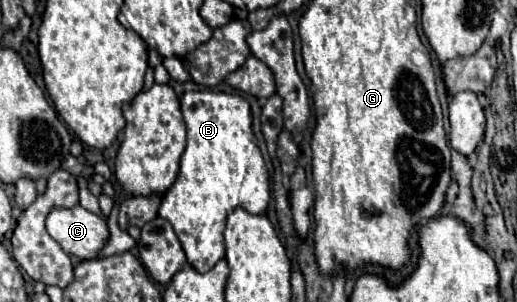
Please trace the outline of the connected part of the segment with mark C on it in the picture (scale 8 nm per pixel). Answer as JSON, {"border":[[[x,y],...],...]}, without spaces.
{"border":[[[81,205],[73,209],[53,209],[47,217],[47,231],[65,253],[81,261],[95,259],[109,241],[107,221]]]}

